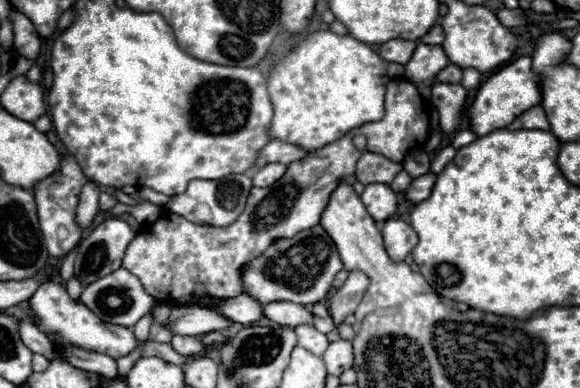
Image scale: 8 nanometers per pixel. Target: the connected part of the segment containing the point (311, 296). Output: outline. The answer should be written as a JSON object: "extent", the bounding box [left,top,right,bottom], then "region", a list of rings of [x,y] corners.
{"extent":[242,225,344,305],"region":[[[316,225],[312,229],[300,231],[290,239],[274,241],[260,257],[246,263],[242,269],[242,285],[244,293],[262,305],[270,301],[292,301],[308,305],[326,299],[332,287],[332,279],[340,269],[344,269],[344,265],[338,257],[334,241],[320,225]]]}

